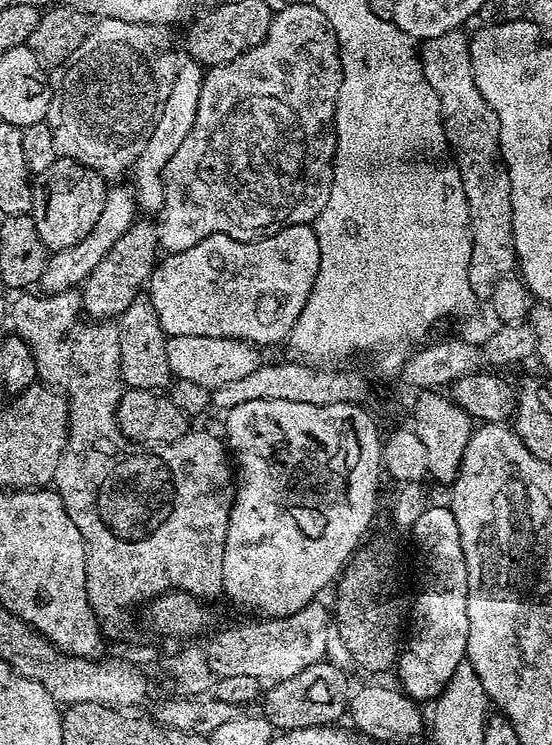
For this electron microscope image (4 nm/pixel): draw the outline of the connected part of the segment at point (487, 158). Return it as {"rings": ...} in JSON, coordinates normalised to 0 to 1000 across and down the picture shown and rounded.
{"rings":[[[833,40],[810,43],[766,55],[757,74],[764,99],[772,99],[772,110],[779,110],[779,121],[793,126],[812,200],[826,216],[837,255],[844,260],[855,305],[848,389],[857,399],[884,400],[897,381],[937,358],[935,337],[928,329],[931,287],[924,271],[924,234],[906,205],[906,165],[859,110],[850,50],[837,44]]]}

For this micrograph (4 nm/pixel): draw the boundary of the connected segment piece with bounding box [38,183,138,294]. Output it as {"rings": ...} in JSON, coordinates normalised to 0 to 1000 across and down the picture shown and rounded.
{"rings":[[[230,246],[217,247],[212,252],[197,251],[185,293],[178,293],[178,298],[170,298],[170,309],[163,309],[163,314],[156,314],[156,319],[149,319],[149,325],[134,325],[134,330],[111,338],[94,338],[89,342],[69,383],[71,391],[85,395],[143,388],[156,372],[170,362],[170,357],[178,357],[178,352],[185,352],[185,346],[192,346],[199,330],[207,330],[207,325],[214,325],[214,319],[221,319],[221,314],[228,314],[228,309],[239,302],[239,297],[248,294],[248,290],[246,260],[237,251]]]}

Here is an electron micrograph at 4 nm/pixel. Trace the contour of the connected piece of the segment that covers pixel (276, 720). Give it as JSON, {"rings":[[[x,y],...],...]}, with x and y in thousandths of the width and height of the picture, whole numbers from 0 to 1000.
{"rings":[[[582,889],[547,899],[547,905],[533,905],[533,910],[502,913],[493,923],[476,930],[475,958],[493,972],[495,979],[525,977],[583,977],[611,970],[616,960],[634,950],[632,903],[598,890]]]}

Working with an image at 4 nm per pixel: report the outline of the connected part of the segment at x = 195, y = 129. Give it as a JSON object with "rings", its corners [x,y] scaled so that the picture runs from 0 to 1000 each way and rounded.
{"rings":[[[556,3],[543,5],[522,5],[514,12],[502,15],[495,20],[486,44],[475,51],[475,56],[467,56],[467,62],[460,62],[453,67],[446,67],[431,78],[424,78],[408,86],[382,87],[371,95],[370,109],[366,110],[366,126],[359,130],[359,154],[351,157],[351,169],[344,169],[344,180],[337,180],[337,185],[330,185],[330,196],[322,196],[322,201],[315,205],[315,212],[308,212],[308,217],[301,223],[297,232],[297,281],[286,286],[286,310],[290,314],[288,332],[299,340],[328,338],[330,336],[344,336],[344,330],[359,330],[359,325],[366,325],[366,319],[380,319],[388,314],[409,314],[422,317],[428,322],[471,322],[482,314],[502,311],[507,306],[518,303],[533,303],[534,301],[565,301],[576,293],[576,287],[583,287],[583,282],[591,278],[591,270],[598,267],[598,250],[601,248],[601,223],[609,213],[609,133],[612,132],[612,121],[620,115],[620,89],[616,87],[616,63],[609,55],[609,47],[601,43],[601,36],[591,30],[591,24],[583,19],[583,13],[576,13],[569,8],[562,8]]]}

